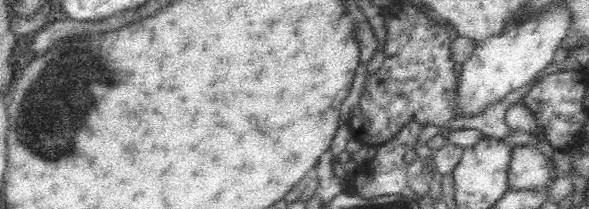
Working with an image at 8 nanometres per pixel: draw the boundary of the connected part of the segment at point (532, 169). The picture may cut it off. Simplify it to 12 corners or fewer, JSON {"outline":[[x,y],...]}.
{"outline":[[513,147],[510,189],[551,183],[542,151]]}

